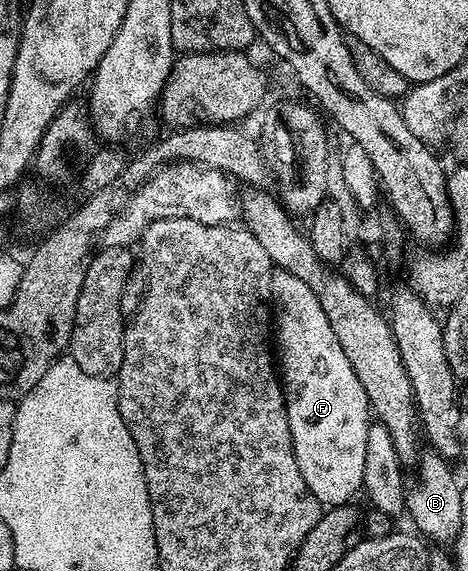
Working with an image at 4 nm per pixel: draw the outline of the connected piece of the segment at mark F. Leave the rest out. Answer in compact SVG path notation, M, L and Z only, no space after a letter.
M273 270L272 302L274 347L278 352L278 371L282 376L294 457L316 500L322 505L337 507L340 503L355 500L356 493L359 494L364 484L366 433L370 422L366 389L362 389L358 373L354 373L346 353L342 353L342 345L338 345L338 337L334 337L334 329L330 329L330 321L326 321L326 313L322 313L322 305L318 305L318 297L314 297L314 289L310 289L306 281L300 281L294 273Z

